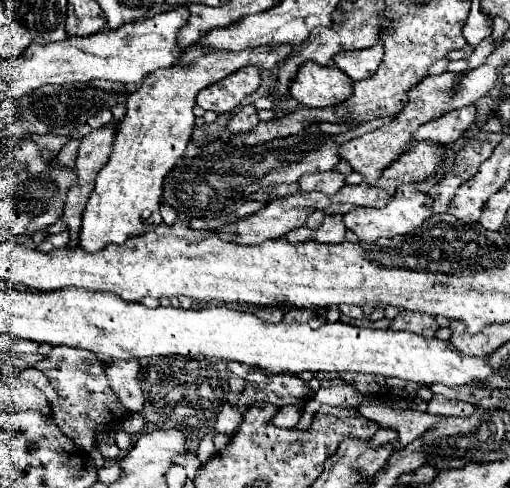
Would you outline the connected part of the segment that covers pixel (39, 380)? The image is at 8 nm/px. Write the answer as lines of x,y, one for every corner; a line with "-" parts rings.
24,369
24,371
20,371
20,379
28,379
30,383
34,383
46,395
46,399
50,403
58,399
58,393
54,391
54,387
50,385
50,381
46,379
46,375
42,371
38,371
38,369

